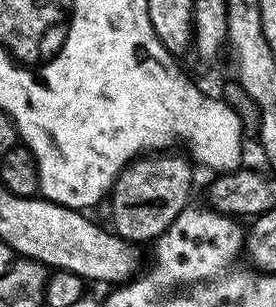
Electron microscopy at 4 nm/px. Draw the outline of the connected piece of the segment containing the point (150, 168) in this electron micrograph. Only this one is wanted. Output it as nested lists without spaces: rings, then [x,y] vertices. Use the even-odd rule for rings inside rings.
[[[152,152],[135,158],[112,185],[110,226],[118,237],[137,244],[151,244],[159,234],[166,232],[166,228],[170,228],[170,224],[174,224],[182,211],[189,209],[193,163],[187,157],[179,158],[172,153]]]

